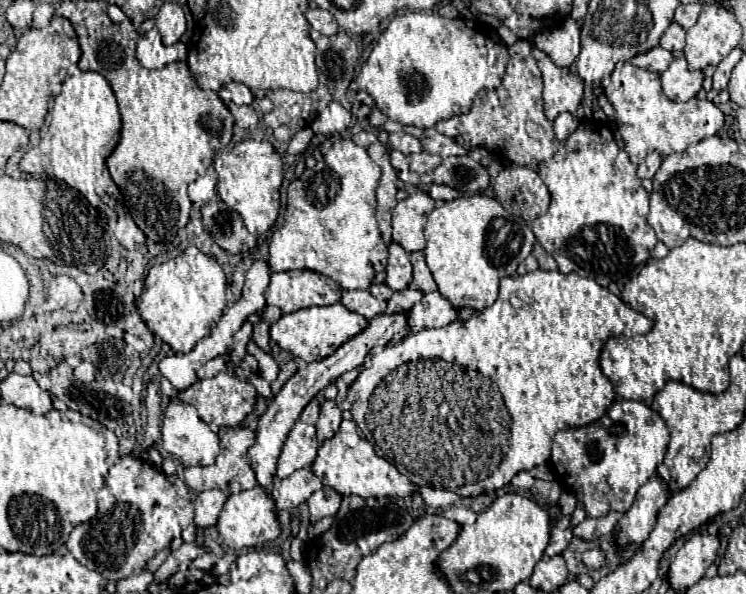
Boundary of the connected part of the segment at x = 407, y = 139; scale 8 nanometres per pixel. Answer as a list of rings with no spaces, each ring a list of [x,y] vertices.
[[[395,132],[395,134],[389,134],[389,148],[391,150],[399,150],[403,152],[405,156],[409,154],[419,154],[423,152],[423,146],[417,138],[405,134],[405,132]]]

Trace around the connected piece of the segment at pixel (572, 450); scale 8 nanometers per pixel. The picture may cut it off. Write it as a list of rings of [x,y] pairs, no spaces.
[[[615,400],[613,406],[597,422],[581,428],[567,428],[555,434],[551,462],[557,472],[557,478],[569,488],[575,498],[583,504],[589,518],[601,518],[611,510],[627,512],[635,500],[639,486],[643,486],[663,462],[669,444],[669,428],[657,412],[653,412],[645,402],[635,400]]]

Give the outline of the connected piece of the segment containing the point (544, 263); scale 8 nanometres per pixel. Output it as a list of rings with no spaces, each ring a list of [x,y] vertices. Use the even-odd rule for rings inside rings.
[[[535,244],[535,246],[533,246],[533,254],[535,254],[535,258],[537,258],[541,270],[557,270],[555,260],[541,248],[541,244]]]

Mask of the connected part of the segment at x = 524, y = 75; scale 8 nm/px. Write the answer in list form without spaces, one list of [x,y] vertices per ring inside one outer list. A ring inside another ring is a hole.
[[[517,40],[509,46],[511,62],[507,64],[507,74],[503,84],[495,92],[487,92],[475,98],[471,110],[461,116],[439,122],[437,132],[457,140],[463,148],[483,146],[499,158],[507,158],[517,166],[537,168],[543,160],[553,158],[559,148],[559,140],[553,134],[553,124],[543,114],[541,100],[541,72],[531,56],[531,44],[527,40]]]

